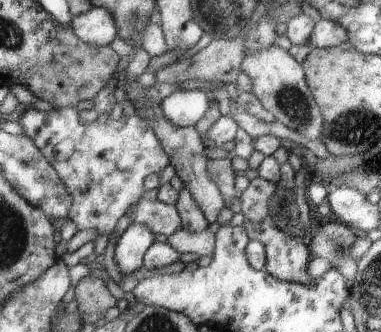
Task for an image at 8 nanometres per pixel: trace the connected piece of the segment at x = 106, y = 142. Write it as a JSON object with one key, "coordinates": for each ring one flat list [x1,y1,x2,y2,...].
{"coordinates":[[29,107,19,119,26,136,30,136,52,163,63,182,72,195,74,204,68,218,78,230,96,229,97,235,106,235,114,231,118,219,127,213,129,207,134,205,146,191,144,180,152,173,161,174,171,164,171,156,162,147,158,134,148,126,142,117,134,115,113,116,106,123,82,123,80,113,73,107,59,107,52,111,44,111]]}

